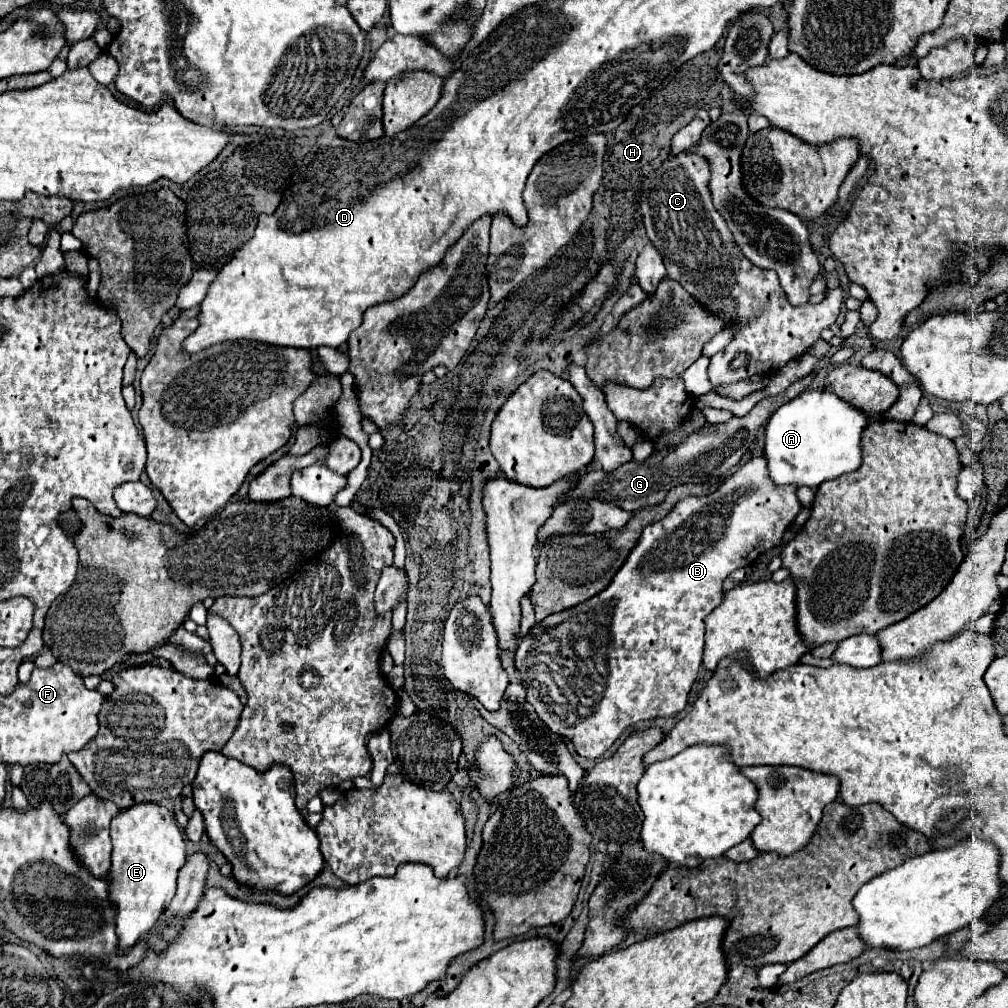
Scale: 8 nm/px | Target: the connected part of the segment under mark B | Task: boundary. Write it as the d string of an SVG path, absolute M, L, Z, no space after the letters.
M753 457L749 459L745 465L741 465L733 475L729 475L719 487L717 491L709 493L709 495L703 495L703 497L687 497L687 499L681 499L671 511L667 517L663 517L661 521L653 523L653 525L647 525L639 537L639 541L635 543L633 551L629 551L627 555L627 561L623 563L623 567L617 571L617 575L613 577L613 581L609 583L607 589L603 589L601 593L597 593L595 597L591 597L589 601L585 603L579 603L577 607L571 607L571 609L565 609L557 615L551 615L543 621L539 621L519 643L517 647L517 669L521 673L521 685L525 687L527 691L527 699L529 703L533 703L533 707L537 709L537 715L539 719L545 721L545 725L553 731L553 733L559 733L567 739L573 741L575 745L575 751L583 757L589 757L589 759L595 759L595 757L601 757L617 739L619 735L633 723L637 721L647 721L647 719L655 719L655 717L671 717L671 715L677 715L685 709L687 705L687 695L691 691L691 685L693 681L697 679L697 673L699 673L699 667L701 667L701 655L703 655L703 633L705 633L705 625L703 625L703 619L707 617L709 611L713 611L725 597L725 591L723 591L723 581L729 577L731 571L739 569L739 567L745 567L753 561L753 551L756 549L755 559L757 559L762 553L767 552L767 549L779 545L781 541L781 535L785 533L785 529L789 527L789 523L795 519L795 515L799 513L801 505L795 497L795 485L783 485L783 487L777 487L773 485L769 479L767 479L767 461L765 457Z

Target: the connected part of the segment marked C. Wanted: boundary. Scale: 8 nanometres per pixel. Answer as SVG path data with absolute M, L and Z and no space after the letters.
M681 153L671 155L661 163L657 171L653 171L641 189L641 213L643 223L649 241L655 245L655 249L663 255L663 263L667 267L667 277L679 281L697 301L703 305L709 305L709 311L723 315L725 313L725 295L733 296L735 311L733 311L734 323L738 323L738 315L742 315L741 329L737 337L731 341L731 345L725 347L723 353L715 353L709 363L709 381L713 387L733 383L739 379L745 379L753 373L773 373L779 367L783 367L787 361L803 355L815 341L821 339L821 331L831 327L837 321L837 315L845 301L845 287L839 285L835 289L827 289L827 297L819 305L801 305L793 307L781 289L777 273L769 269L761 269L751 265L735 245L725 221L717 213L717 209L711 203L711 193L707 189L709 181L709 167L703 157Z

